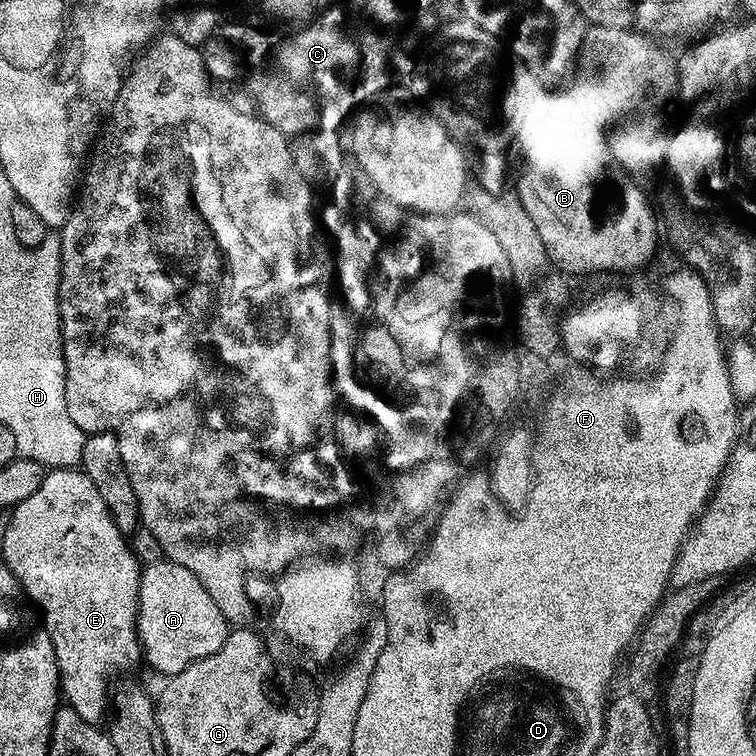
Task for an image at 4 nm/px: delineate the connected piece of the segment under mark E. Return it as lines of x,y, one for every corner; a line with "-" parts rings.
79,467
74,468
54,468
45,471
44,481
38,490
30,498
26,498
21,504
11,509
12,517
8,520
8,525
4,528
4,552
2,558
10,566
10,570
15,574
16,581
27,599
38,609
42,617
44,629
50,634
54,654
58,658
58,670
60,671
60,691
67,707
78,710
86,722
96,724
104,716
104,707
107,709
110,704
110,691
108,692
108,679
116,676
119,672
124,672
127,668
132,668
142,660
140,650
140,638
136,634
136,615
138,614
138,590
140,589
140,573
142,564
137,559
132,550
131,543
126,539
125,533
118,530
110,510
106,510
106,502
102,502
102,494
98,494
98,486
90,482
90,478

